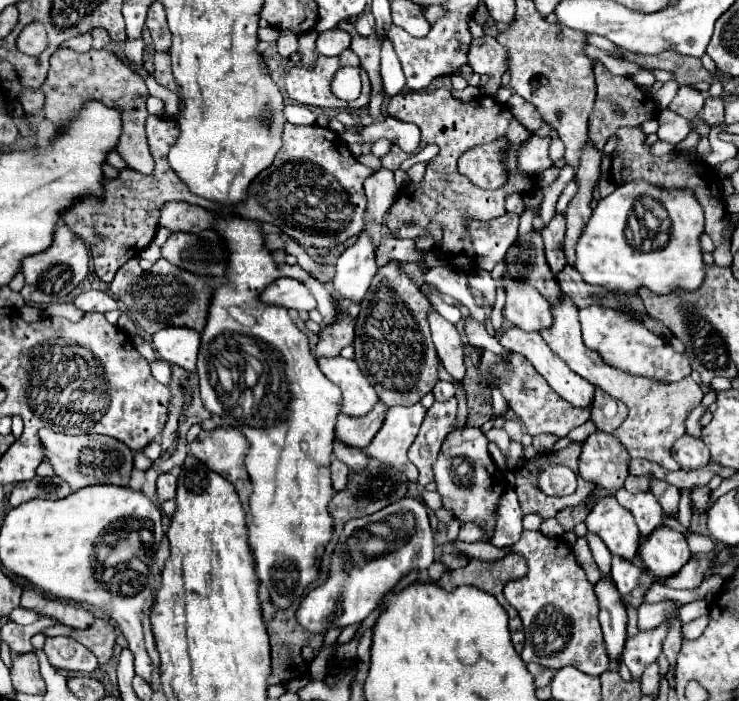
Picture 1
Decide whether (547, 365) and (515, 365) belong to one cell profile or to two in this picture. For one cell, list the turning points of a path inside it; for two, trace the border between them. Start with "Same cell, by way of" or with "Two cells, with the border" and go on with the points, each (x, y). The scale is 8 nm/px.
Two cells, with the border (511, 353), (521, 354), (524, 358), (527, 358), (560, 398), (566, 400), (574, 408), (581, 409)

